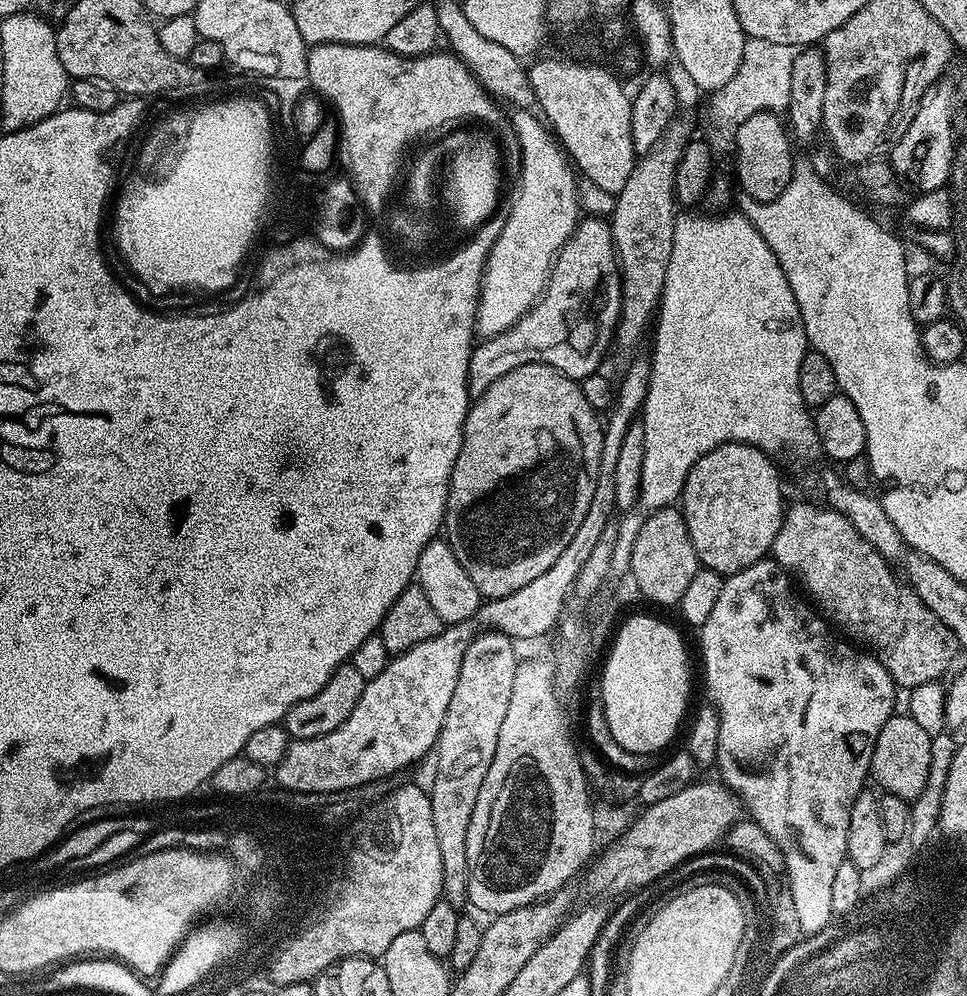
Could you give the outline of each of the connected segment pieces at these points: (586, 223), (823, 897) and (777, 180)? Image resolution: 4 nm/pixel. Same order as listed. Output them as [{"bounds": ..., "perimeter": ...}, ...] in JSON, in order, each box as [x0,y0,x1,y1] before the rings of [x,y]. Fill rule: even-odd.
[{"bounds":[468,216,621,397],"perimeter":[[[596,216],[581,219],[556,255],[548,287],[535,306],[502,334],[481,339],[473,347],[468,363],[469,397],[486,394],[502,374],[527,364],[554,366],[577,382],[593,375],[608,348],[610,352],[613,347],[621,302],[620,262],[616,259],[611,223]]]},{"bounds":[698,558,898,935],"perimeter":[[[771,558],[754,562],[754,566],[746,566],[746,570],[738,570],[732,576],[724,577],[722,591],[718,593],[718,603],[710,613],[710,618],[706,618],[704,625],[698,629],[698,636],[700,636],[700,656],[704,659],[704,684],[708,687],[709,698],[712,699],[709,700],[711,707],[715,708],[720,716],[718,754],[715,763],[715,767],[720,768],[719,779],[740,801],[747,815],[755,820],[758,826],[762,826],[762,830],[766,830],[770,838],[774,838],[778,850],[784,852],[784,859],[787,861],[787,895],[792,898],[790,908],[798,917],[803,933],[810,935],[824,929],[831,920],[834,920],[830,894],[838,866],[842,866],[842,862],[848,859],[846,834],[850,834],[850,806],[854,806],[854,798],[858,798],[858,794],[865,791],[864,779],[867,781],[870,776],[874,742],[878,742],[882,726],[886,726],[888,719],[897,711],[898,689],[890,678],[886,666],[882,666],[882,662],[878,662],[875,656],[861,650],[855,643],[837,635],[830,627],[829,621],[819,611],[813,610],[807,599],[800,600],[799,595],[801,596],[801,593],[794,587],[793,577],[784,571],[779,562]]]},{"bounds":[734,112,794,202],"perimeter":[[[760,112],[748,118],[746,122],[736,127],[734,147],[736,146],[736,180],[740,183],[740,192],[745,196],[754,198],[758,202],[774,202],[786,186],[790,186],[794,163],[792,164],[792,146],[789,129],[785,121],[776,112]]]}]

